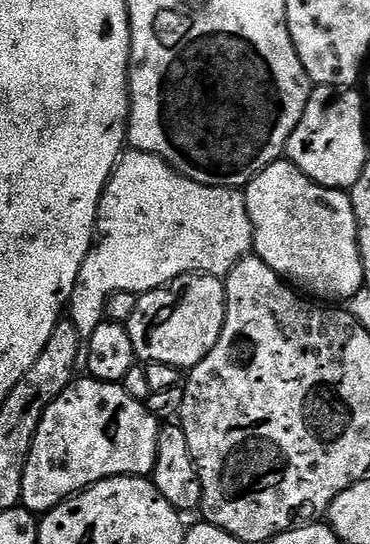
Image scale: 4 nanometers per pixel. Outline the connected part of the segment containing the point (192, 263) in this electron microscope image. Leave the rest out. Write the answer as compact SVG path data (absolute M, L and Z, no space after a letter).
M131 149L125 150L116 162L116 168L112 171L106 189L100 198L98 213L96 214L94 242L92 248L88 250L86 261L82 261L82 269L78 273L78 281L72 290L70 300L70 311L72 307L72 315L70 315L70 322L74 325L74 329L78 329L81 340L86 341L90 337L90 333L94 333L94 329L98 329L98 325L105 318L104 306L107 305L109 297L114 293L134 293L139 297L146 291L153 291L162 285L166 285L170 281L174 281L179 275L194 275L199 273L201 275L224 277L227 276L228 270L239 259L244 258L245 255L253 250L253 247L250 213L246 209L246 201L239 190L231 187L211 187L210 185L202 185L198 181L190 181L184 175L176 172L176 169L171 167L169 163L165 163L164 160L158 158L157 155L133 151Z

